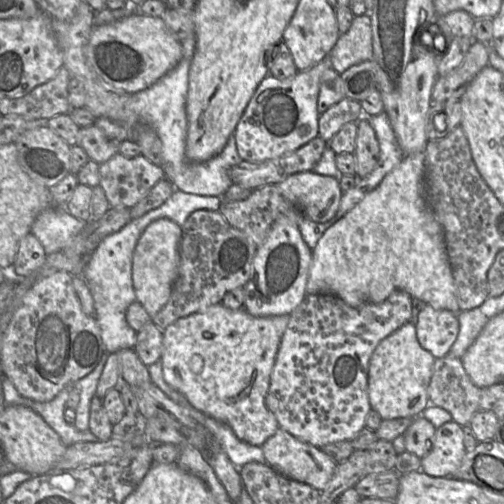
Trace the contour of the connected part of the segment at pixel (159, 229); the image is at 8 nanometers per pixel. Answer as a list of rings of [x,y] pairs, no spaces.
[[[160,218],[150,223],[140,236],[134,253],[132,280],[136,301],[154,317],[170,298],[180,265],[180,242],[182,227],[168,218]]]

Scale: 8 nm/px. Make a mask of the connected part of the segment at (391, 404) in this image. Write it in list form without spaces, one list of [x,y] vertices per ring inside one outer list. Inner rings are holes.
[[[408,321],[384,338],[375,348],[368,367],[368,397],[371,409],[379,413],[382,420],[416,417],[430,404],[429,384],[435,357],[421,347],[416,335],[416,325]]]

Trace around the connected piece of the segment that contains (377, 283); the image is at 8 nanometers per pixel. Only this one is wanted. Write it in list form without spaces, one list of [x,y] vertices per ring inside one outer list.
[[[424,152],[405,155],[376,188],[324,232],[312,249],[307,294],[331,294],[351,307],[359,307],[364,303],[382,303],[395,290],[403,290],[413,299],[434,309],[448,310],[455,314],[461,311],[444,230],[425,196]]]

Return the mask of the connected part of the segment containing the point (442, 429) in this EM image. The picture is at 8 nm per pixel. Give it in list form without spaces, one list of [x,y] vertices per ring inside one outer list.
[[[454,420],[436,428],[431,450],[421,460],[421,471],[433,477],[450,477],[466,453],[463,428]]]

